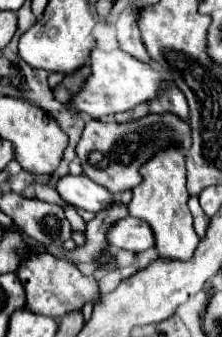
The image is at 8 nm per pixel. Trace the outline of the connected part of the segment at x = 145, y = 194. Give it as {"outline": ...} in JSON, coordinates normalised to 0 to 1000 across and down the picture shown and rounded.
{"outline":[[[806,436],[752,442],[707,454],[680,478],[662,478],[635,496],[644,543],[599,561],[599,591],[581,602],[581,638],[644,650],[671,662],[689,697],[698,697],[698,739],[716,751],[716,769],[734,774],[842,774],[860,769],[869,745],[896,727],[896,703],[869,680],[869,644],[842,614],[842,561],[833,561],[833,466]]]}

